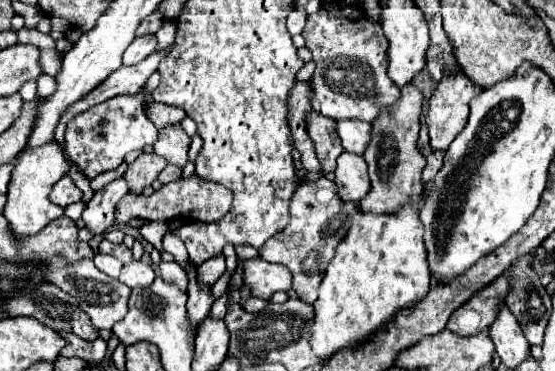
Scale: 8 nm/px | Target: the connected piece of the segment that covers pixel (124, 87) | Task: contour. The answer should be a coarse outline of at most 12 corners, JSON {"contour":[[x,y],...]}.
{"contour":[[154,51],[142,63],[114,71],[90,95],[74,103],[56,129],[66,145],[68,121],[116,95],[134,95],[158,69],[168,51]]}

